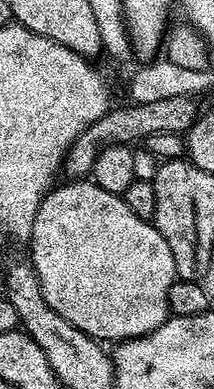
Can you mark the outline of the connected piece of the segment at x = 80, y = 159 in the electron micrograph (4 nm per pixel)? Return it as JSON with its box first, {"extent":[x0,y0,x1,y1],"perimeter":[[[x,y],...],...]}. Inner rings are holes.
{"extent":[62,97,198,178],"perimeter":[[[174,97],[155,102],[129,103],[128,106],[111,107],[107,113],[103,114],[94,122],[81,136],[78,136],[74,144],[71,145],[64,158],[62,167],[63,173],[70,178],[87,177],[93,168],[93,161],[97,152],[104,146],[114,143],[129,145],[135,142],[142,142],[157,132],[174,132],[184,134],[193,126],[198,117],[197,101],[193,97]]]}

